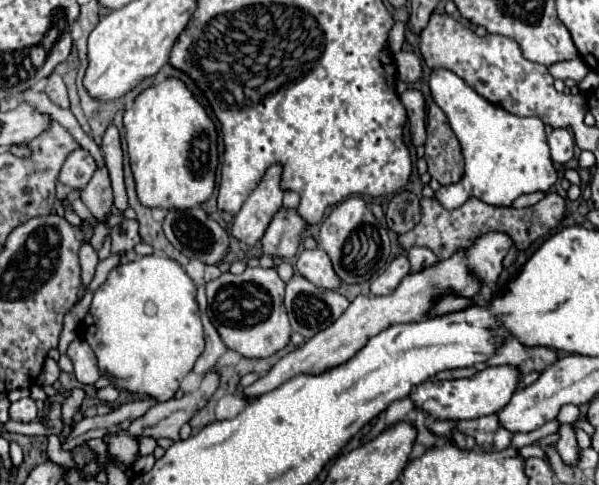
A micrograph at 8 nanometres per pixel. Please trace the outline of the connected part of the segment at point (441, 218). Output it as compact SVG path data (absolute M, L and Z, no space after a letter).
M545 194L545 198L541 202L537 202L535 206L529 206L529 208L499 208L499 206L491 206L491 204L485 204L477 198L469 198L463 206L455 208L455 210L445 210L437 200L431 200L431 198L421 198L421 222L399 236L399 246L403 250L409 250L413 246L425 246L429 250L435 252L435 256L439 260L447 260L451 258L455 252L459 250L467 250L473 246L473 242L495 230L495 232L503 232L511 238L513 246L517 250L527 250L535 240L543 238L547 232L551 232L565 216L565 198L561 198L559 194Z

